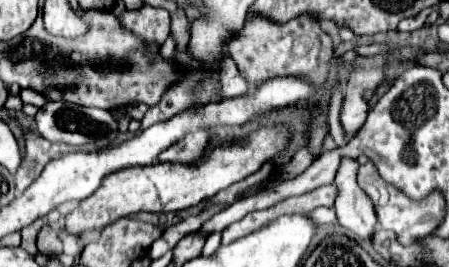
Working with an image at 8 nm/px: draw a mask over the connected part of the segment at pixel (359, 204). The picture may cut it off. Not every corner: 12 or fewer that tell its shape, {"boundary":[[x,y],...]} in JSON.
{"boundary":[[342,160],[334,180],[338,224],[370,242],[378,222],[356,184],[356,160]]}

